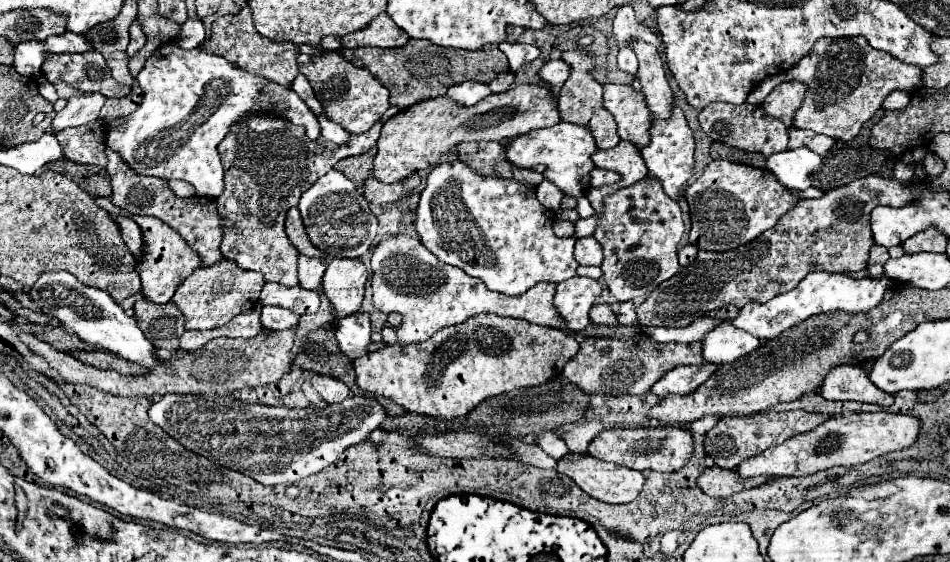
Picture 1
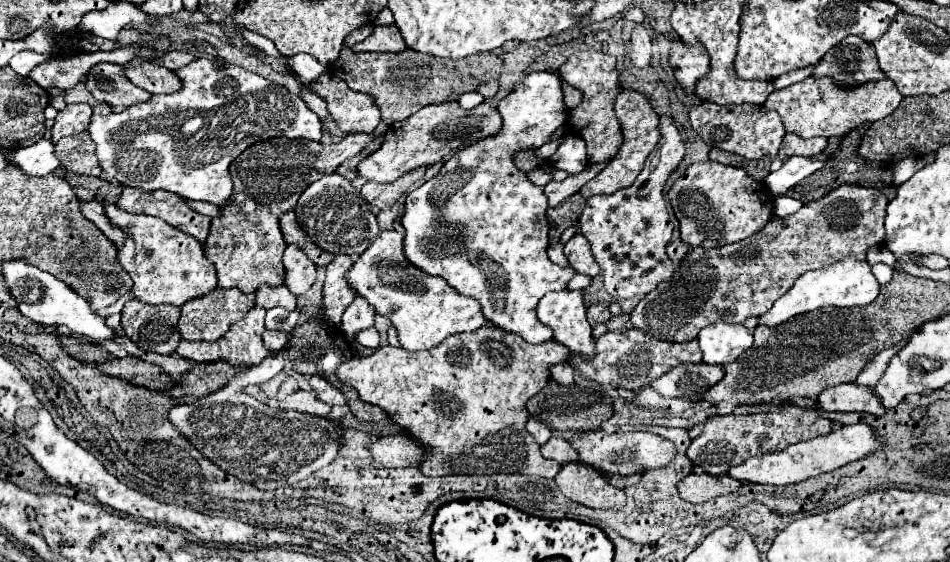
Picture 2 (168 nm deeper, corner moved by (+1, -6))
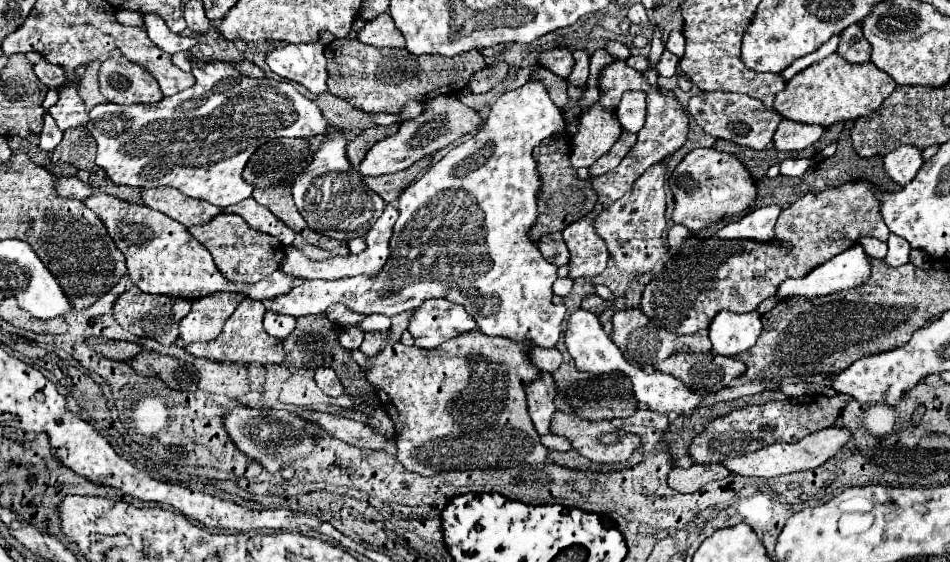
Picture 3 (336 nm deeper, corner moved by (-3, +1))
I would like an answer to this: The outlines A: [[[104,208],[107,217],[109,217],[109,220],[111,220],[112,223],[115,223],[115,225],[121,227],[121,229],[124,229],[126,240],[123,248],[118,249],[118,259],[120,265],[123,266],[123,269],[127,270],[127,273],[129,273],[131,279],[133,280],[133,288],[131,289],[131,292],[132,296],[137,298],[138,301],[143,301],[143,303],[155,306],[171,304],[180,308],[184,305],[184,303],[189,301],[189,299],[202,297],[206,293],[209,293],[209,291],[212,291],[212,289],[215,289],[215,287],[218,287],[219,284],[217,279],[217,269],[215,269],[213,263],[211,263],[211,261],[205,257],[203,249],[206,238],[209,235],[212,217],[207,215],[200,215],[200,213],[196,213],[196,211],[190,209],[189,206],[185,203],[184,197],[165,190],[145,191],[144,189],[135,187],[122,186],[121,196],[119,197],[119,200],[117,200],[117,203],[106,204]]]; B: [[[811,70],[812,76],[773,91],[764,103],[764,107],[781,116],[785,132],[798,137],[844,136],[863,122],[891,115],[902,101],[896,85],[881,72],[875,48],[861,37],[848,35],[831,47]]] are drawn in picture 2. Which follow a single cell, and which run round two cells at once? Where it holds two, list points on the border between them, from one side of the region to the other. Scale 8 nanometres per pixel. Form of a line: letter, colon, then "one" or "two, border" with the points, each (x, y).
A: two, border (115, 206), (128, 212), (158, 216), (168, 224), (196, 238), (203, 245)
B: two, border (812, 77), (828, 77), (845, 88), (856, 87), (872, 80), (886, 78)

